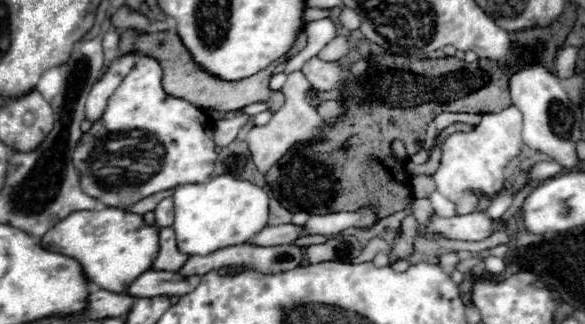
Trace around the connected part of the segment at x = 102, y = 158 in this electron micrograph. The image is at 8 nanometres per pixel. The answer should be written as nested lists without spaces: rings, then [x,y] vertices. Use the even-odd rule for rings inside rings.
[[[140,56],[132,72],[108,100],[108,108],[100,120],[80,138],[72,162],[80,174],[82,192],[98,198],[106,206],[118,206],[118,194],[126,196],[126,204],[142,200],[150,194],[176,188],[180,184],[198,184],[210,180],[216,162],[216,146],[212,138],[212,118],[186,100],[174,100],[162,92],[162,68],[148,56]]]

